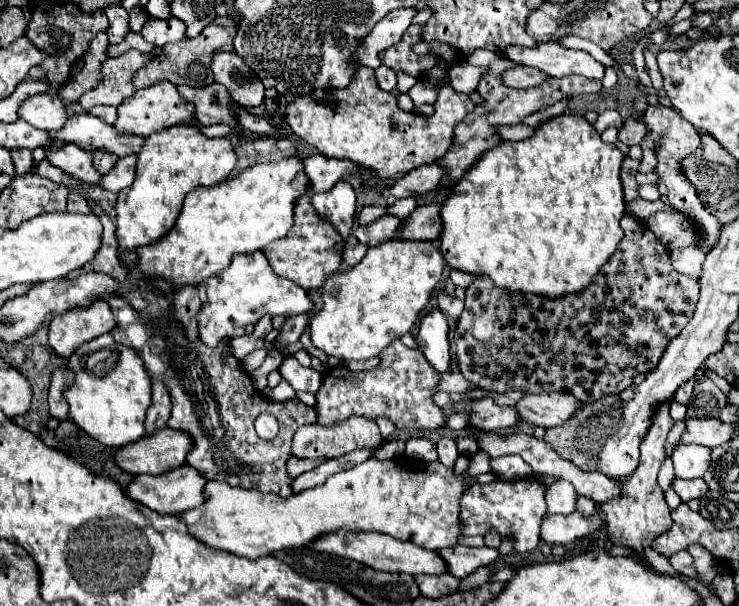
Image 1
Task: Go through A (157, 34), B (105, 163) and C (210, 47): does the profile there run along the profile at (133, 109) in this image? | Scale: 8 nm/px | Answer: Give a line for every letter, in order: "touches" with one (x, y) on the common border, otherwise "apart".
A: apart
B: apart
C: touches (157, 83)

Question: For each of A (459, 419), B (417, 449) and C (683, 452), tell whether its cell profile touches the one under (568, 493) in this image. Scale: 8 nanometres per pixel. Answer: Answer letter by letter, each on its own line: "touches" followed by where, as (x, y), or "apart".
A: apart
B: apart
C: apart

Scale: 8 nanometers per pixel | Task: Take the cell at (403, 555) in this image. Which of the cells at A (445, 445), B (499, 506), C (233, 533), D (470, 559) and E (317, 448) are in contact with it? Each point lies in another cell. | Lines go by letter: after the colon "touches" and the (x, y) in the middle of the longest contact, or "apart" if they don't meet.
A: apart
B: apart
C: touches (377, 532)
D: touches (443, 561)
E: apart

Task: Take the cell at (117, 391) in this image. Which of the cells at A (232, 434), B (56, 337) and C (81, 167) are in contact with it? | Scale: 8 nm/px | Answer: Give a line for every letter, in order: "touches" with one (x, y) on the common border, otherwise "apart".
A: touches (125, 345)
B: touches (86, 342)
C: apart

